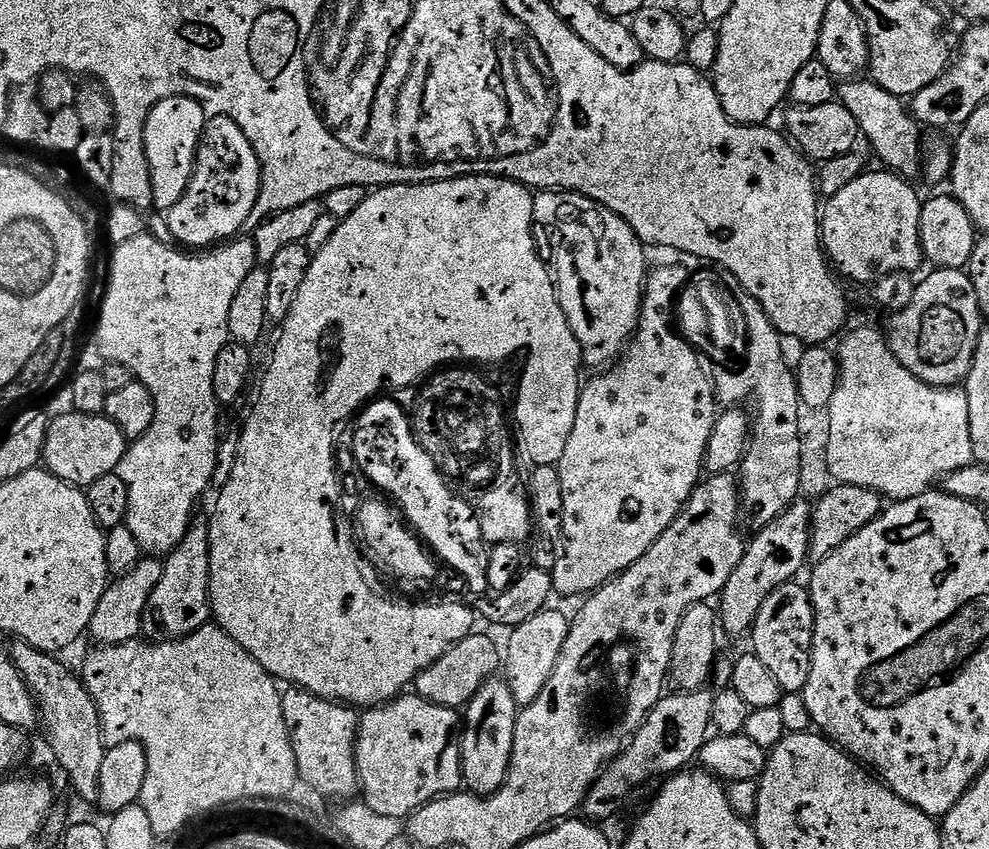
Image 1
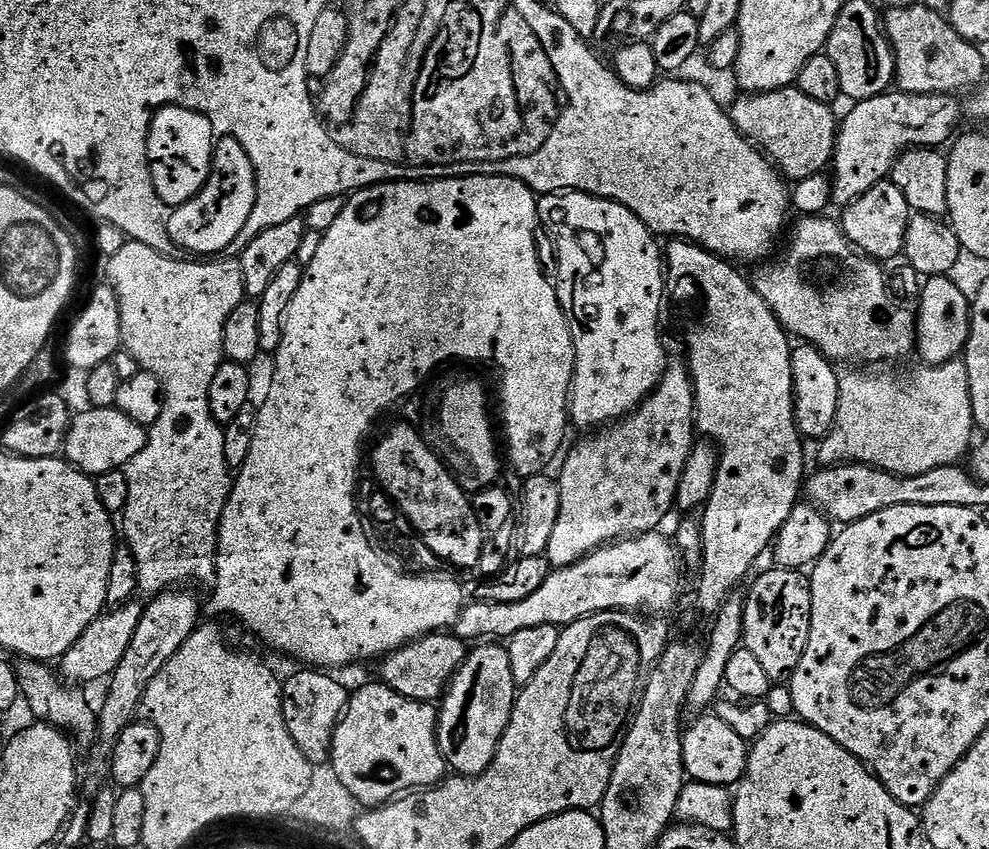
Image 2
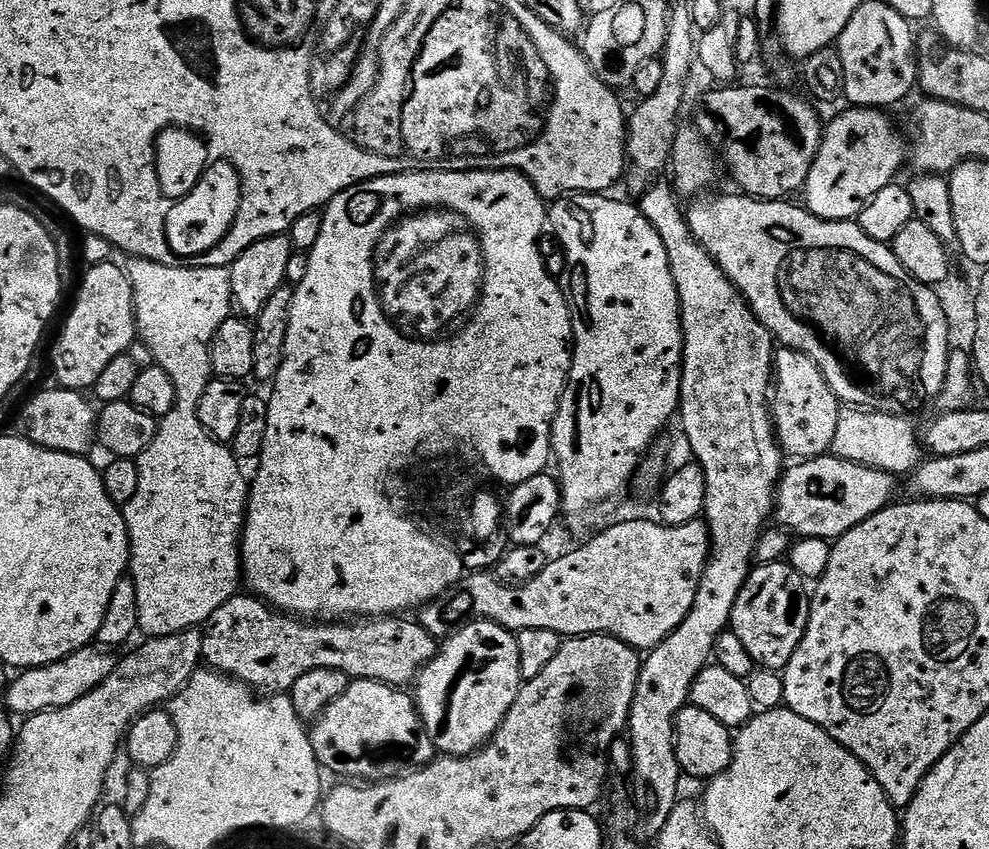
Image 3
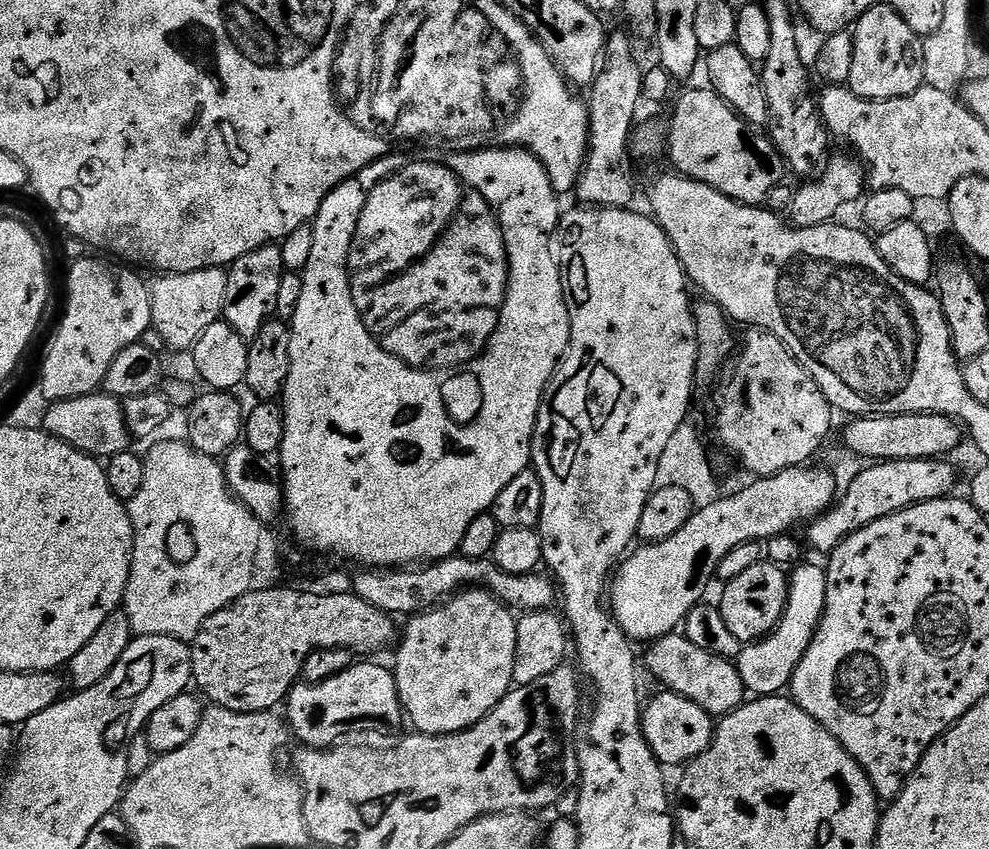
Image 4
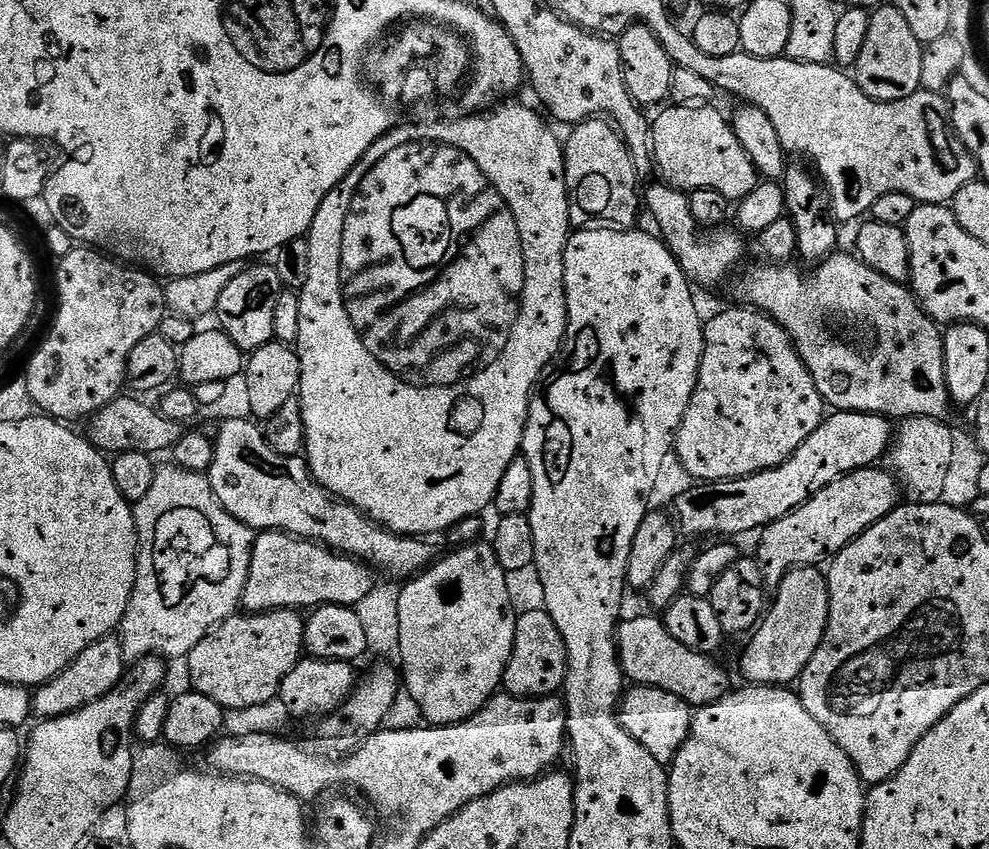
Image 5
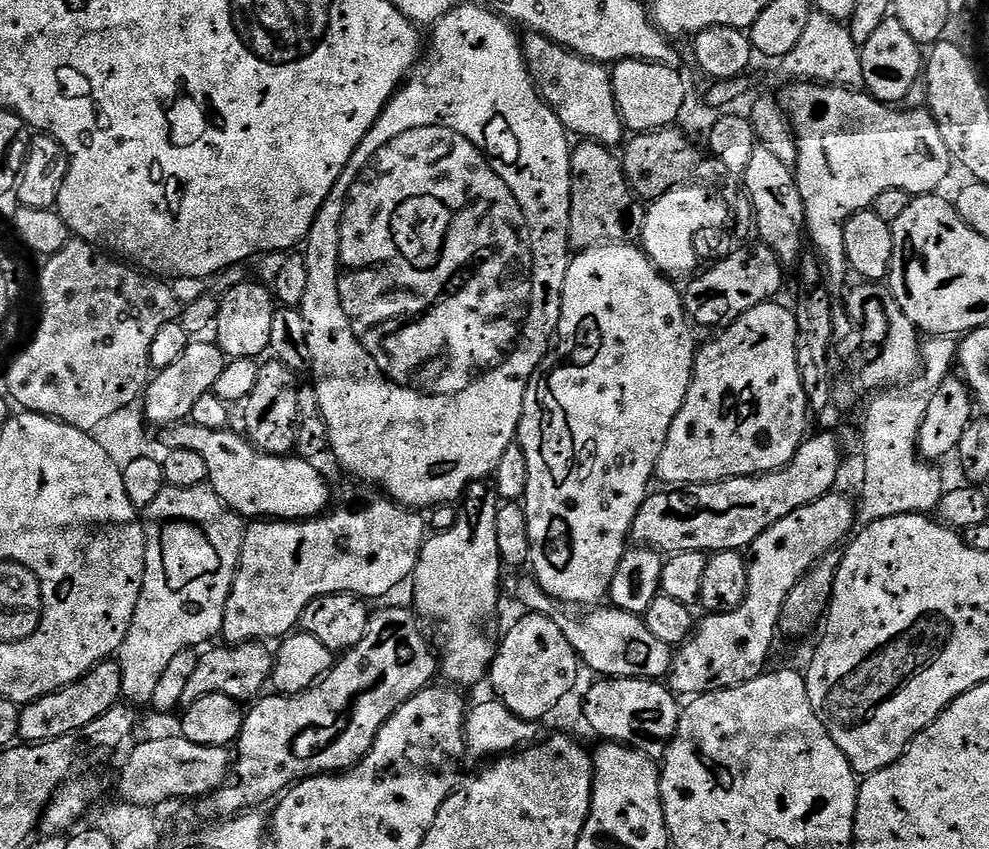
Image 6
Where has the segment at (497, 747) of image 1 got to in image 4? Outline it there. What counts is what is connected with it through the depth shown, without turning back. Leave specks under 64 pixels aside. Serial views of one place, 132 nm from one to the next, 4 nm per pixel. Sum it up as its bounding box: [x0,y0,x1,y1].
[394,587,517,736]

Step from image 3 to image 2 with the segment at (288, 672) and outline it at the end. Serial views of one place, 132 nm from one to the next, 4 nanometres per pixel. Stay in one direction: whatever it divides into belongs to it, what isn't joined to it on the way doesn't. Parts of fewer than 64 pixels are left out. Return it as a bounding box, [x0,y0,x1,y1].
[379,634,470,702]

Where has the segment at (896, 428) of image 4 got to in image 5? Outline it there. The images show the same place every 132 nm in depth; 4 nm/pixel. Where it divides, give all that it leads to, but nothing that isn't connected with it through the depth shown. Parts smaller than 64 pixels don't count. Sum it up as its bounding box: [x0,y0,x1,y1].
[670,412,894,538]

